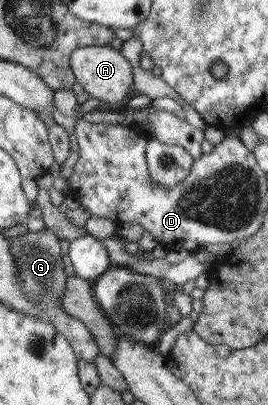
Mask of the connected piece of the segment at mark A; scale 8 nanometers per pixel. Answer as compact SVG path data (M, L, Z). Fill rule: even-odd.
M109 44L75 48L72 56L70 56L70 69L74 73L76 83L82 85L82 88L84 88L90 98L98 99L111 105L126 98L134 84L132 66L122 56L120 50L115 50Z

